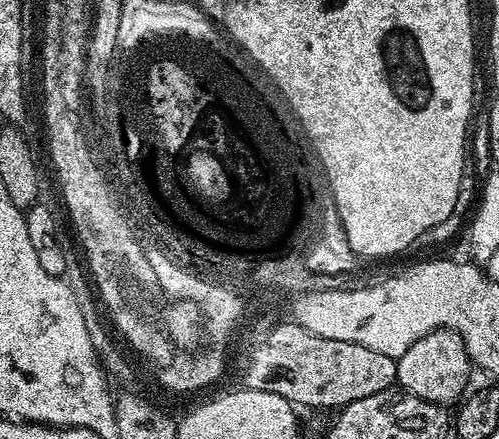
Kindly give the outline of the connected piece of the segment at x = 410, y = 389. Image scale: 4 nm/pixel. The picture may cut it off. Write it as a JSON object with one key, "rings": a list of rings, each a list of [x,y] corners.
{"rings":[[[436,328],[431,334],[419,338],[408,348],[404,354],[396,357],[397,361],[397,384],[411,396],[418,396],[432,404],[442,406],[456,405],[458,401],[466,395],[469,384],[469,368],[471,361],[465,344],[461,341],[461,336],[457,332],[451,331],[450,328]]]}

